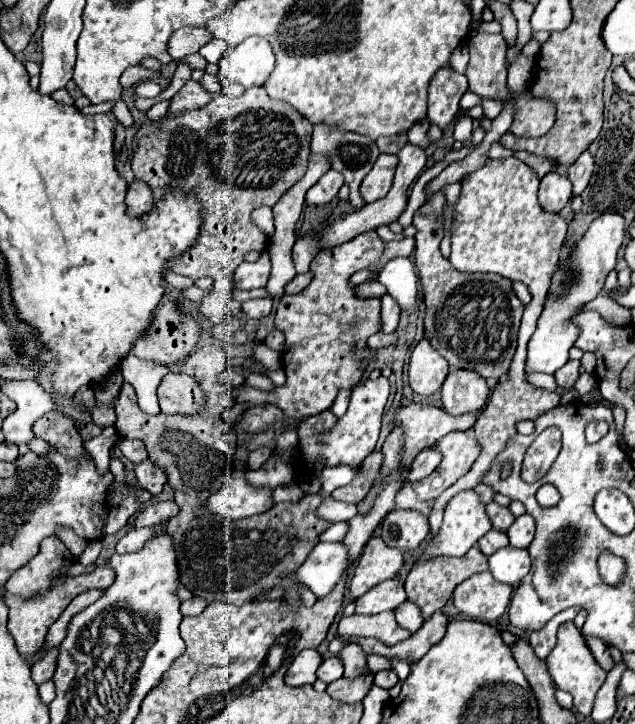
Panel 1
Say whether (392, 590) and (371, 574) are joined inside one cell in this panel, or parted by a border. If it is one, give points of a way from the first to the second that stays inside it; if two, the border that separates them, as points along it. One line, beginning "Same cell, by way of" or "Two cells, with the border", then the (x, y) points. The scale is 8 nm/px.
Two cells, with the border (355, 601), (365, 596), (366, 592), (378, 587), (381, 583), (385, 583), (386, 580), (393, 580), (397, 577)

